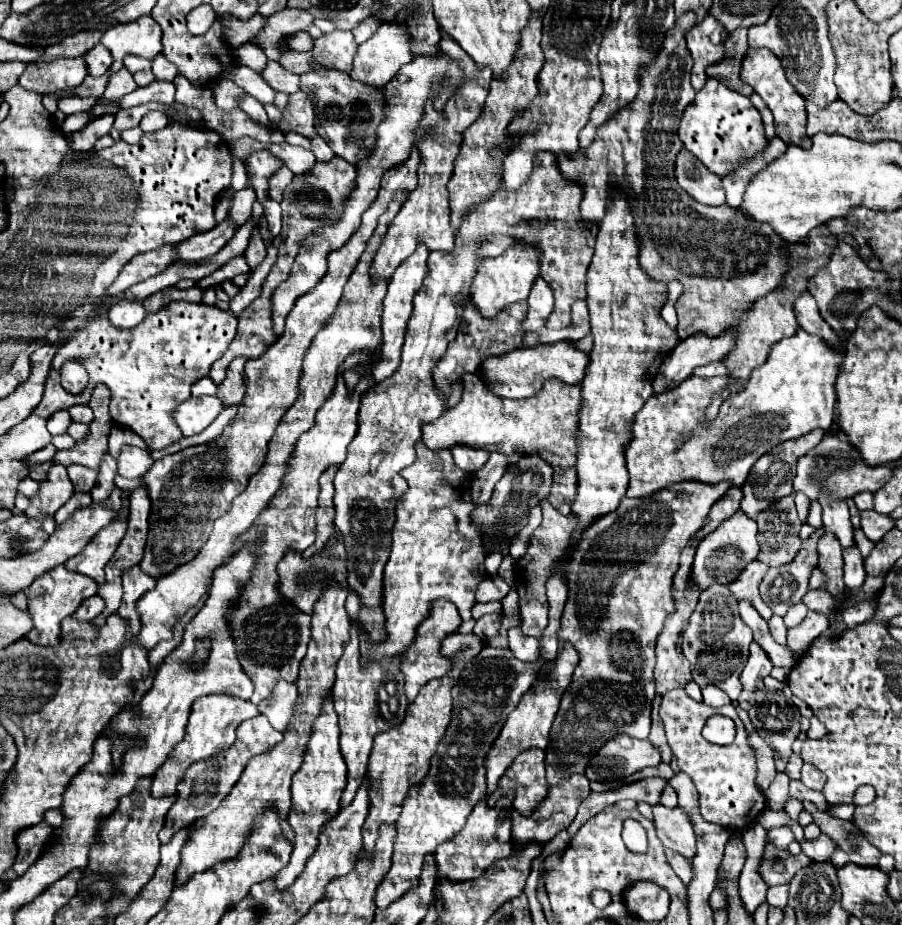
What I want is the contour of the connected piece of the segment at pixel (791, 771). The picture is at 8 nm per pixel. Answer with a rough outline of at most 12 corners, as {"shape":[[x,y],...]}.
{"shape":[[791,755],[785,773],[789,779],[799,779],[803,759]]}

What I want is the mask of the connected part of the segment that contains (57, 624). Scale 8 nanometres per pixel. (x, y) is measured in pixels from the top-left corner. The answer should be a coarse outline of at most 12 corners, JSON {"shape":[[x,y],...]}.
{"shape":[[65,565],[27,591],[37,645],[57,645],[61,621],[97,595],[91,577]]}

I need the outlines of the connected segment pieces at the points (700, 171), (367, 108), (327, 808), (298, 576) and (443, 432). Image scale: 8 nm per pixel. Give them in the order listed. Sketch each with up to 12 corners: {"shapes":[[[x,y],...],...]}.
{"shapes":[[[685,149],[677,181],[699,203],[723,205],[721,177]],[[311,71],[317,133],[349,163],[373,147],[381,91]],[[331,691],[293,775],[295,845],[275,877],[305,869],[321,827],[341,807],[347,769]],[[345,549],[337,557],[305,561],[287,553],[277,565],[279,589],[301,611],[311,613],[329,575],[341,585]],[[477,373],[423,425],[429,449],[457,443],[557,461],[547,501],[577,493],[581,387],[547,379],[497,397]]]}

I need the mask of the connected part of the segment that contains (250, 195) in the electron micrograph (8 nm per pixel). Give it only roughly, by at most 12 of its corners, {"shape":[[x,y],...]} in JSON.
{"shape":[[241,189],[229,203],[229,217],[237,227],[245,225],[253,209],[263,209],[255,201],[255,189]]}

